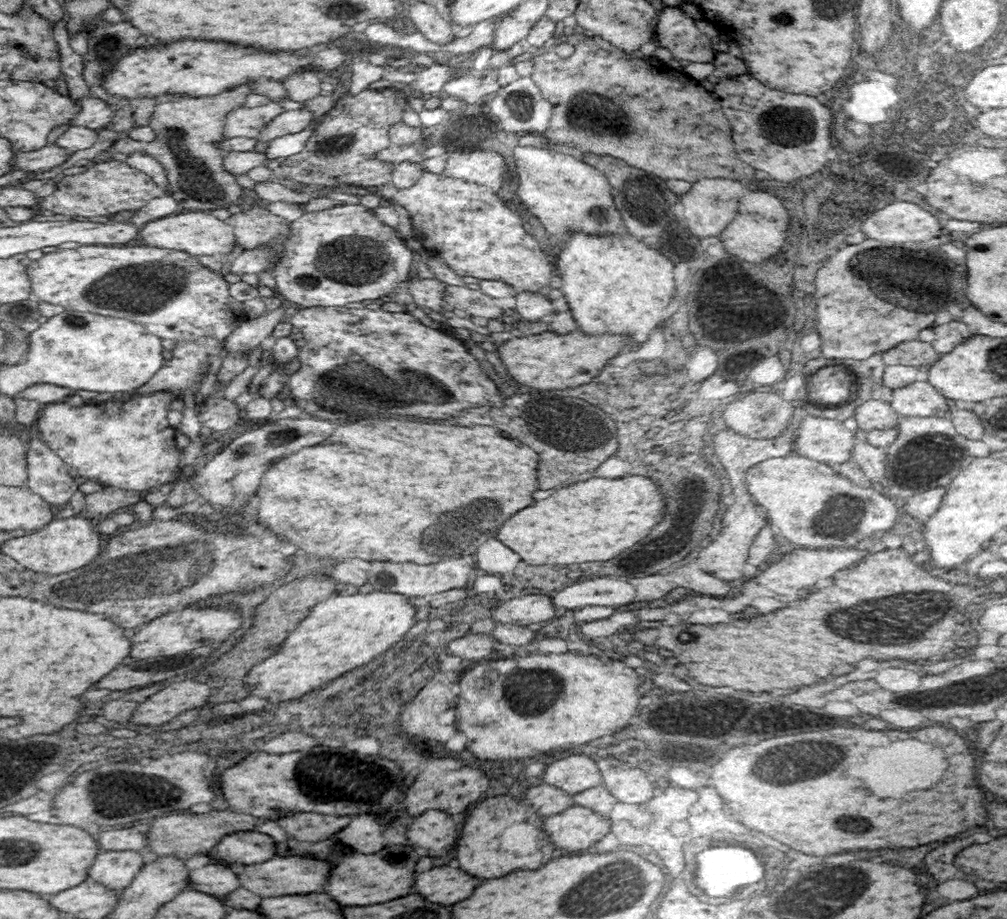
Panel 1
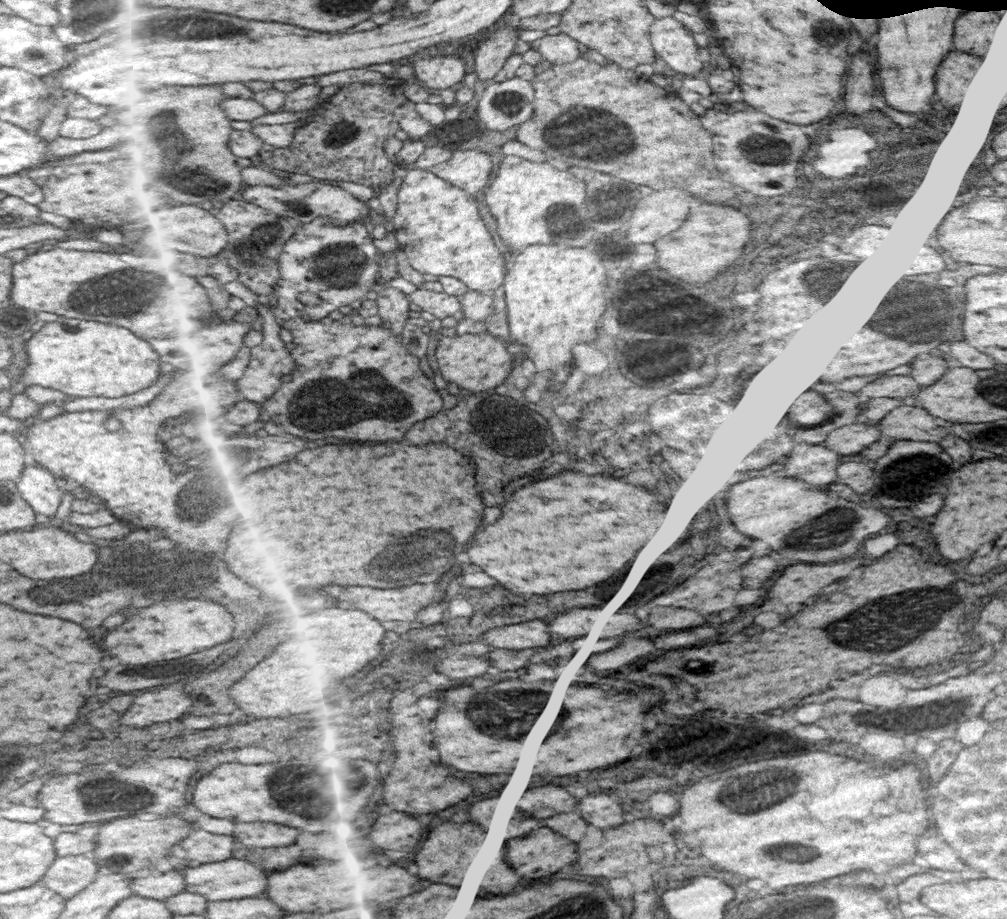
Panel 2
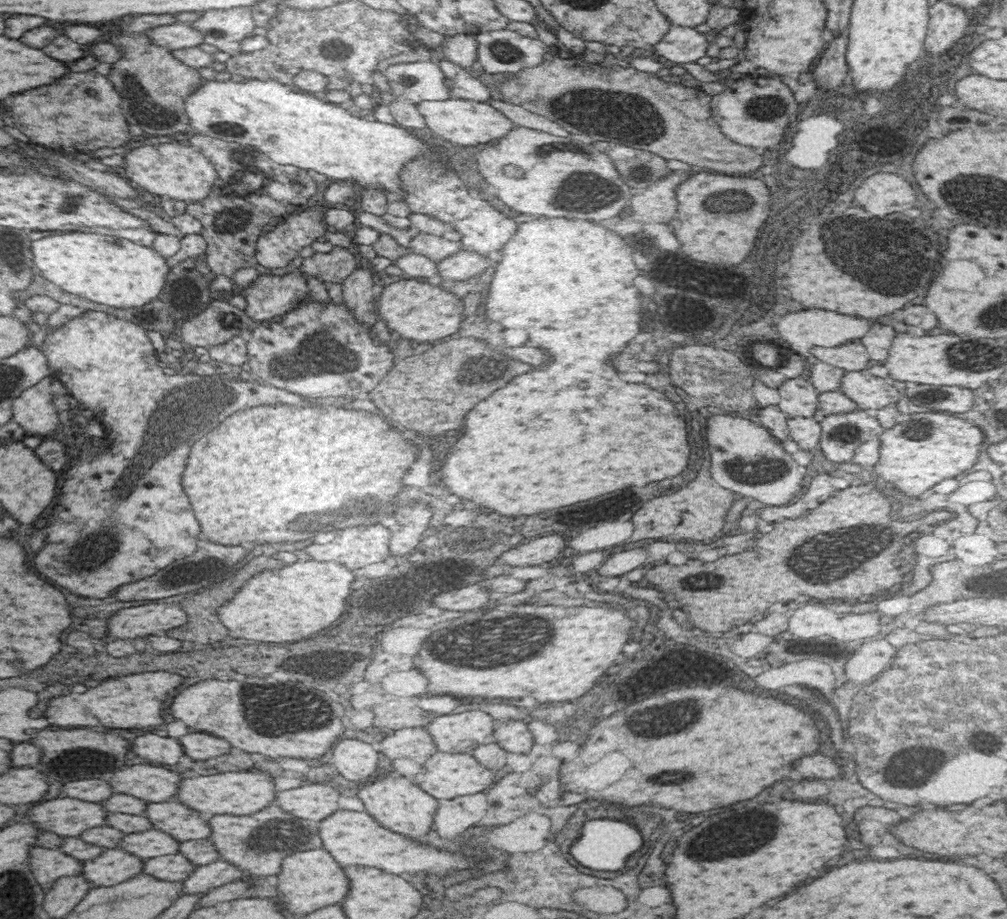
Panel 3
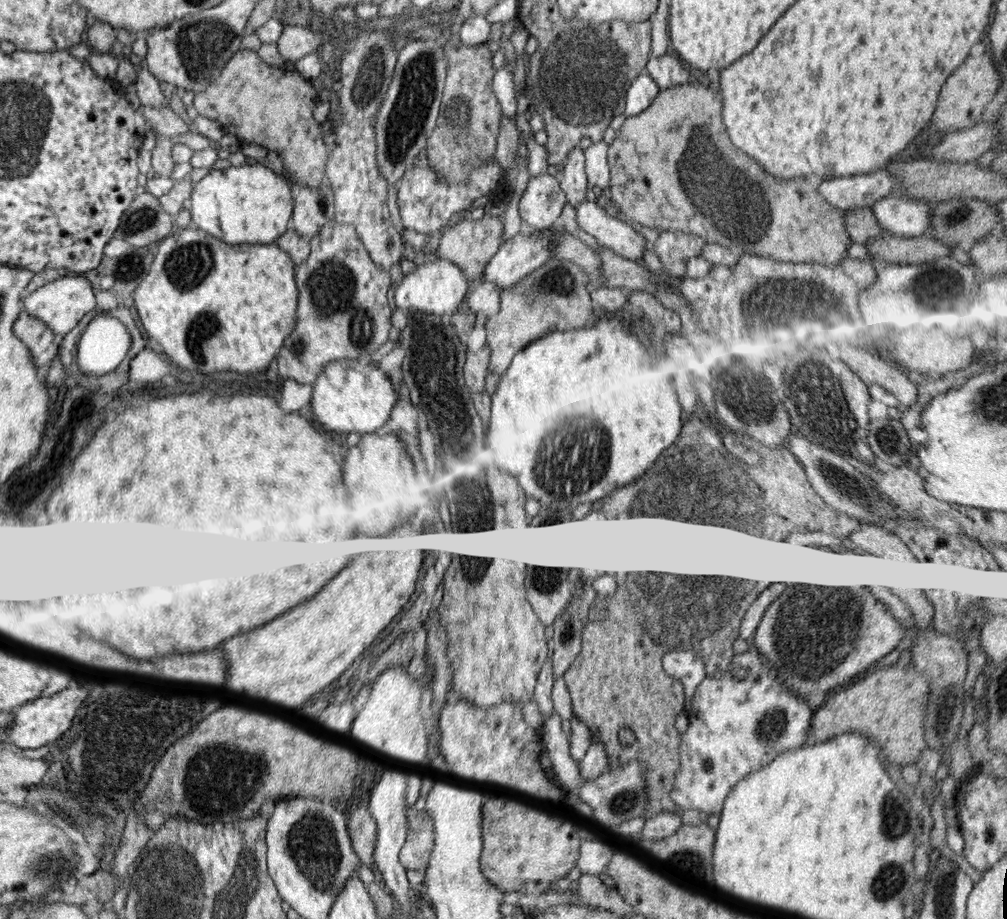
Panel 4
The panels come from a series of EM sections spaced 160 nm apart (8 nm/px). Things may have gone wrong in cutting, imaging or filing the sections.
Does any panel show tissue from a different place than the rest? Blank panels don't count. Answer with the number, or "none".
4

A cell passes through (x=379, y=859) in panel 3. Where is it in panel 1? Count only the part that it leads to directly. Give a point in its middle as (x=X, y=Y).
(x=572, y=905)

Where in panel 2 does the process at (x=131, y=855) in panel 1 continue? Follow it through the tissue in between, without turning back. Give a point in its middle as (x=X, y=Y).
(x=69, y=875)

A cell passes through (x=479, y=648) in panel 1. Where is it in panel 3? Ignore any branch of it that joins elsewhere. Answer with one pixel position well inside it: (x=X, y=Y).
(x=468, y=598)

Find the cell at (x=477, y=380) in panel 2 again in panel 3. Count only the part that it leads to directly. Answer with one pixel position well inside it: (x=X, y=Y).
(x=421, y=313)

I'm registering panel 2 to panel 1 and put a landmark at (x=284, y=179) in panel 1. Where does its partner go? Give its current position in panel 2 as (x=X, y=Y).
(x=276, y=170)

